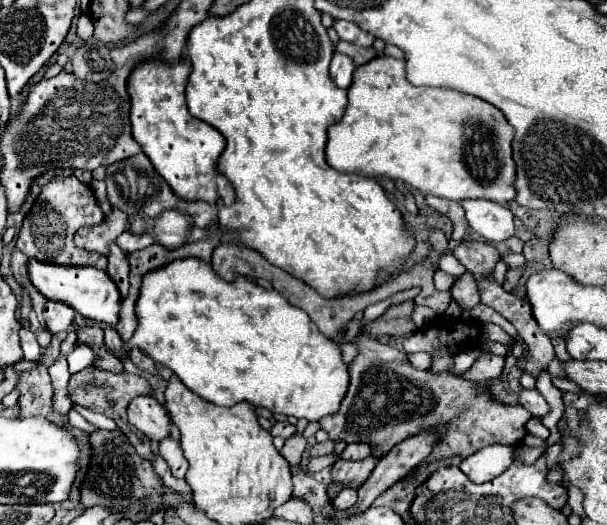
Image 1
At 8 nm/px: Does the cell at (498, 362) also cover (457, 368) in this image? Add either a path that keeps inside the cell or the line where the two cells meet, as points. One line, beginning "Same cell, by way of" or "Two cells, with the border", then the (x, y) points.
Two cells, with the border (462, 376), (474, 365), (482, 351)

